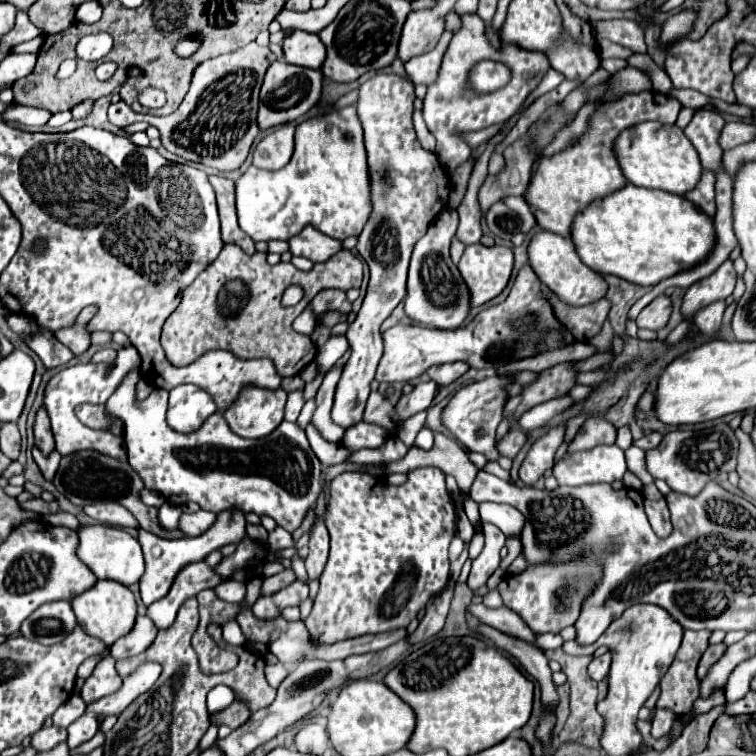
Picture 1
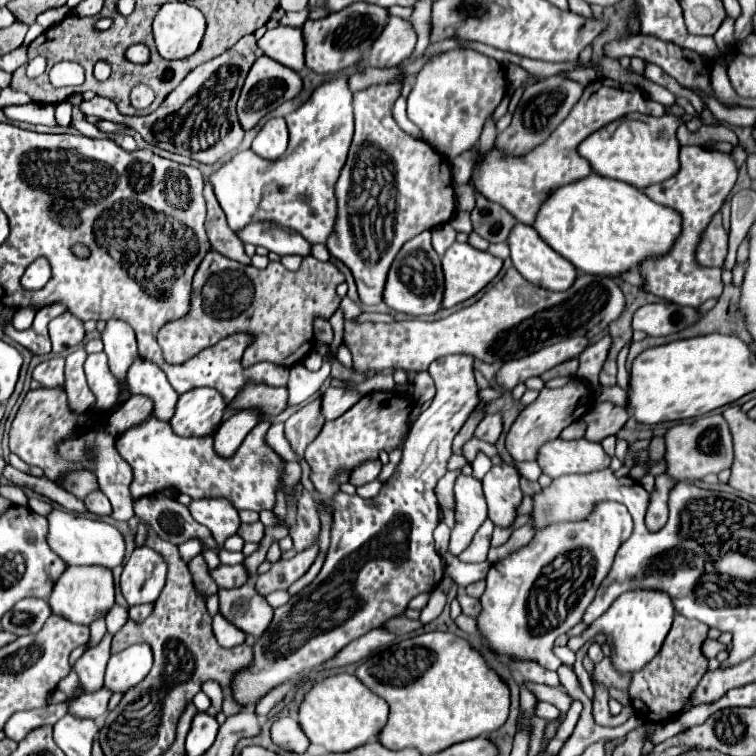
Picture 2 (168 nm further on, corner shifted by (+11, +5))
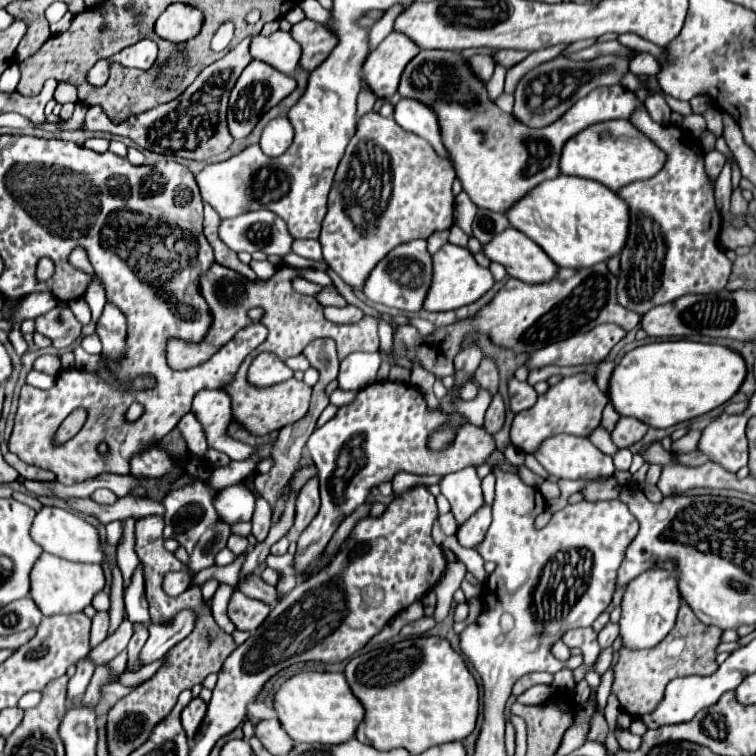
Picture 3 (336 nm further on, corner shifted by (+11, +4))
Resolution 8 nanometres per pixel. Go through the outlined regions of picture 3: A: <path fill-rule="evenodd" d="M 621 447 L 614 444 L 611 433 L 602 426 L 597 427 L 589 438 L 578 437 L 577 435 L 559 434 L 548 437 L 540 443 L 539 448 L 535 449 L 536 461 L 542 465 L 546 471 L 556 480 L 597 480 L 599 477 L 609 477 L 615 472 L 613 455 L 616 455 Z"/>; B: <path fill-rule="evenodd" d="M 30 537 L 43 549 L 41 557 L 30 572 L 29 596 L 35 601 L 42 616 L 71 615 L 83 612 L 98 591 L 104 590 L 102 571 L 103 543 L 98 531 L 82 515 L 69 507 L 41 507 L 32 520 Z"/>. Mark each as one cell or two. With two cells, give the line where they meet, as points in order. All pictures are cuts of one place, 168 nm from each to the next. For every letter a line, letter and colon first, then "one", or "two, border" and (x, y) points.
A: two, border (589, 438), (596, 446), (612, 457)
B: two, border (43, 552), (50, 552), (67, 560), (100, 564)

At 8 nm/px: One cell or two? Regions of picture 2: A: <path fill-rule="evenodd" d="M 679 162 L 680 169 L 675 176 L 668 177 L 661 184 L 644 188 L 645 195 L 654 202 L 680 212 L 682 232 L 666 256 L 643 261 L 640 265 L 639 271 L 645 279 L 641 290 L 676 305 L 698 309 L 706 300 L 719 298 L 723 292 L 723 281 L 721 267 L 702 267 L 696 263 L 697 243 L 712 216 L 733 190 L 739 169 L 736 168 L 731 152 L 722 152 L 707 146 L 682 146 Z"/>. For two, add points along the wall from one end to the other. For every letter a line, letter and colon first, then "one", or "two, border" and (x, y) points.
A: one

